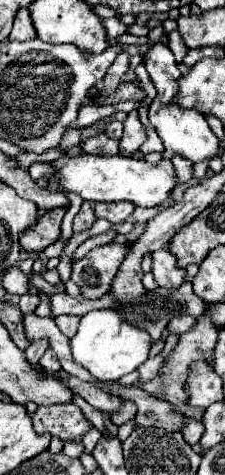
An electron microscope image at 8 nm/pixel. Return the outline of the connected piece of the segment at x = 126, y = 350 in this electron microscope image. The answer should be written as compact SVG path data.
M93 310L81 318L77 334L71 338L73 358L83 364L101 382L117 382L121 376L137 370L149 356L151 336L129 324L117 310Z

